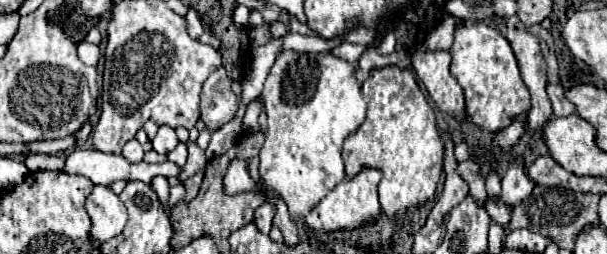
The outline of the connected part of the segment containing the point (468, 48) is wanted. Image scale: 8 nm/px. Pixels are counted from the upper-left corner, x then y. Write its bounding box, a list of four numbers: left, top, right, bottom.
[449,23,531,131]

